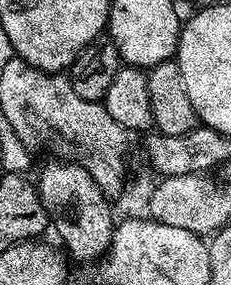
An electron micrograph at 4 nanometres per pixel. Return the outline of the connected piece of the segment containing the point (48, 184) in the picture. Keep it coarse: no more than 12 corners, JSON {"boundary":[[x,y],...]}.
{"boundary":[[55,161],[35,189],[67,254],[103,256],[114,218],[90,173]]}

